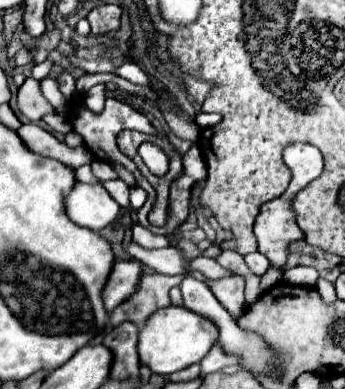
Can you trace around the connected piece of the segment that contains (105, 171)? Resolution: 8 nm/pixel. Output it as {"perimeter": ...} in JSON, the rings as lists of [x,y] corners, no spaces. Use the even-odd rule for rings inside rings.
{"perimeter":[[[93,161],[91,163],[91,171],[93,171],[93,175],[103,183],[103,181],[107,181],[107,179],[117,179],[117,173],[107,165],[107,163],[103,163],[103,161]]]}

